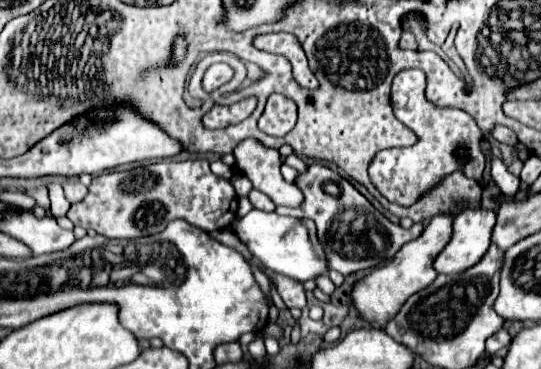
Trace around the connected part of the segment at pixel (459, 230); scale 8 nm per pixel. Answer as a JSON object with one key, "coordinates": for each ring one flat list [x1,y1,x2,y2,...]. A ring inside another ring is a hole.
{"coordinates":[[466,209,454,217,452,239,438,253,434,265,438,273,460,273,482,259,490,247,490,235,496,225,496,211]]}

